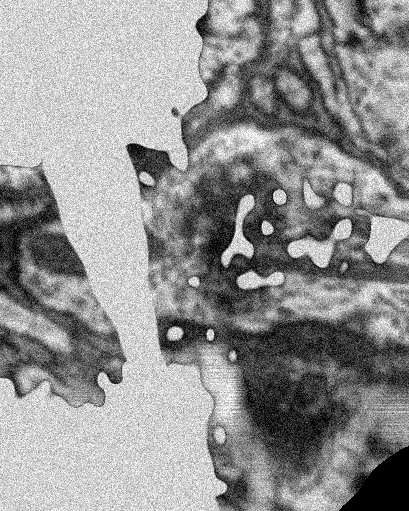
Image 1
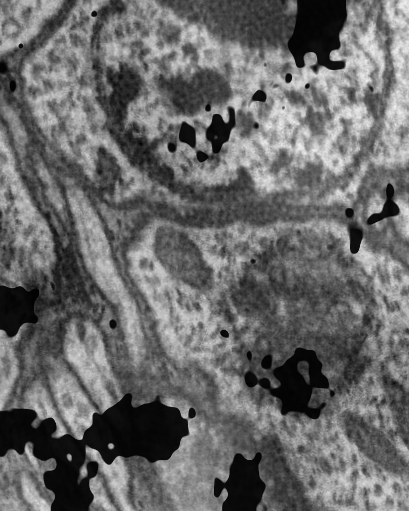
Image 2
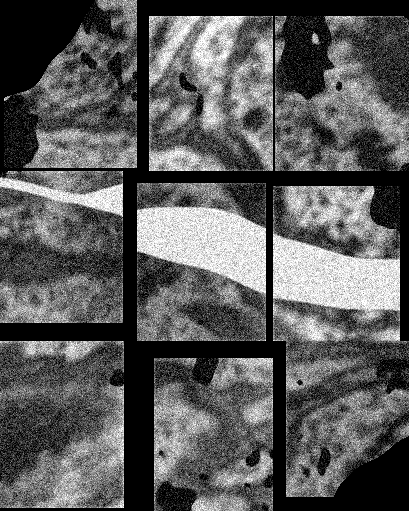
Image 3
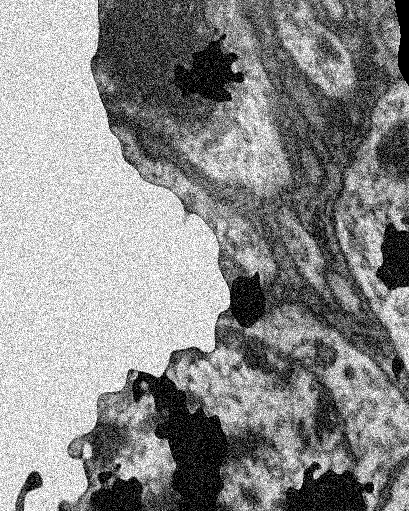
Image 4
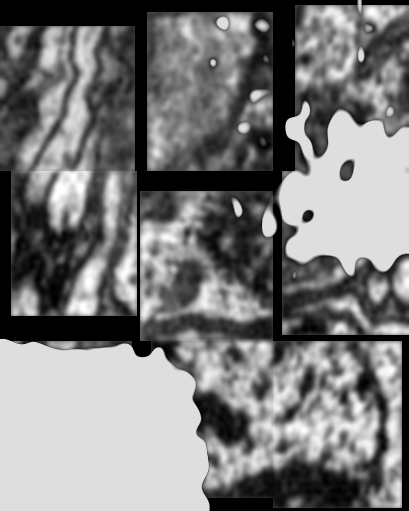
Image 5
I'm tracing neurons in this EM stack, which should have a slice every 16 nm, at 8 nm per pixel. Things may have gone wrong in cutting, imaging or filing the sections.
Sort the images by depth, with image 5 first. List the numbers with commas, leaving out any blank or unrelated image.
5, 2, 1, 3, 4

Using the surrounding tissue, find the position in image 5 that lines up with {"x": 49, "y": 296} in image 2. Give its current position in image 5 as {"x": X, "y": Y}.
{"x": 36, "y": 254}

